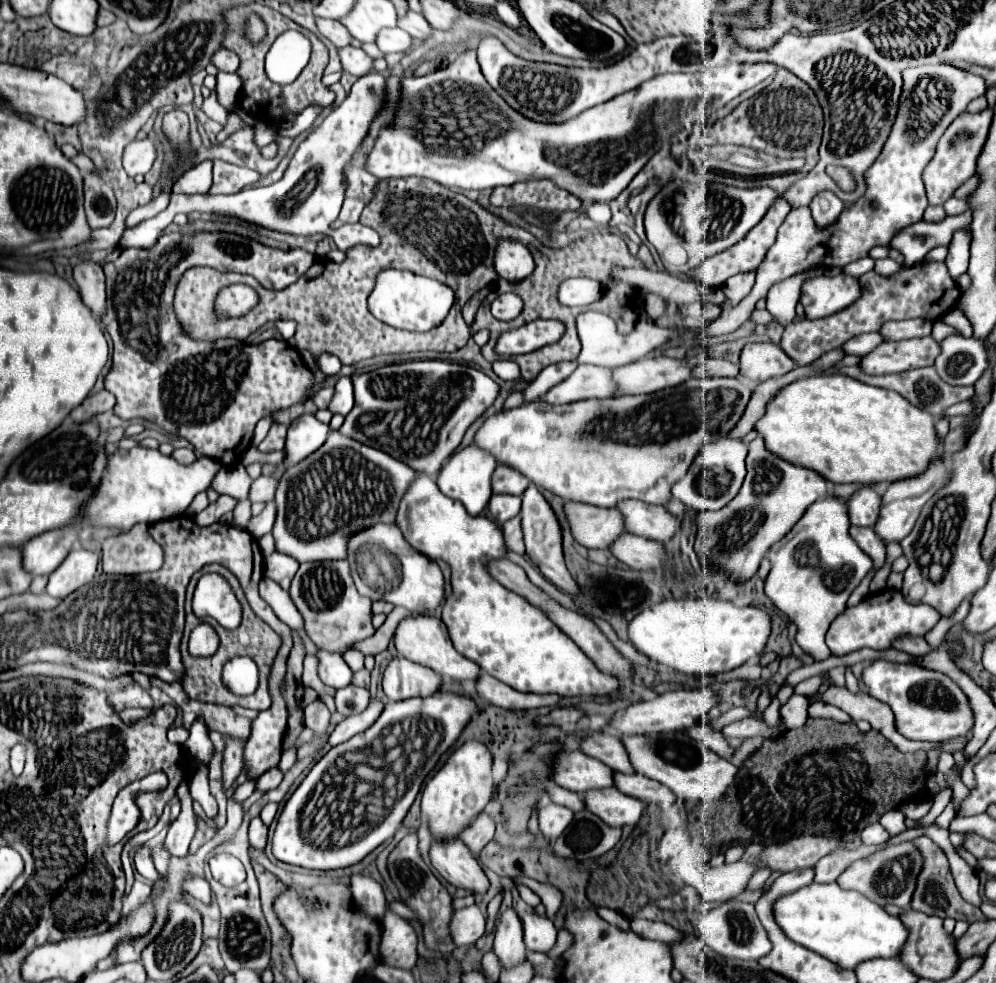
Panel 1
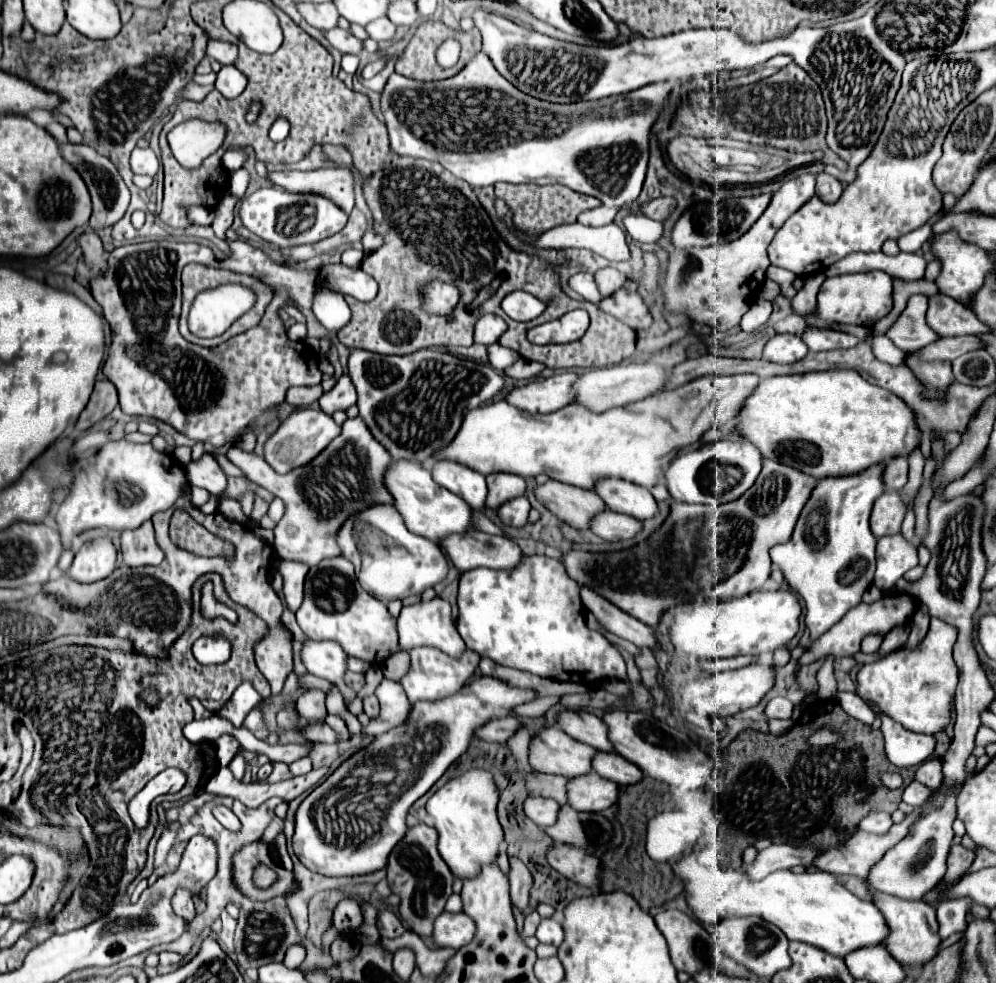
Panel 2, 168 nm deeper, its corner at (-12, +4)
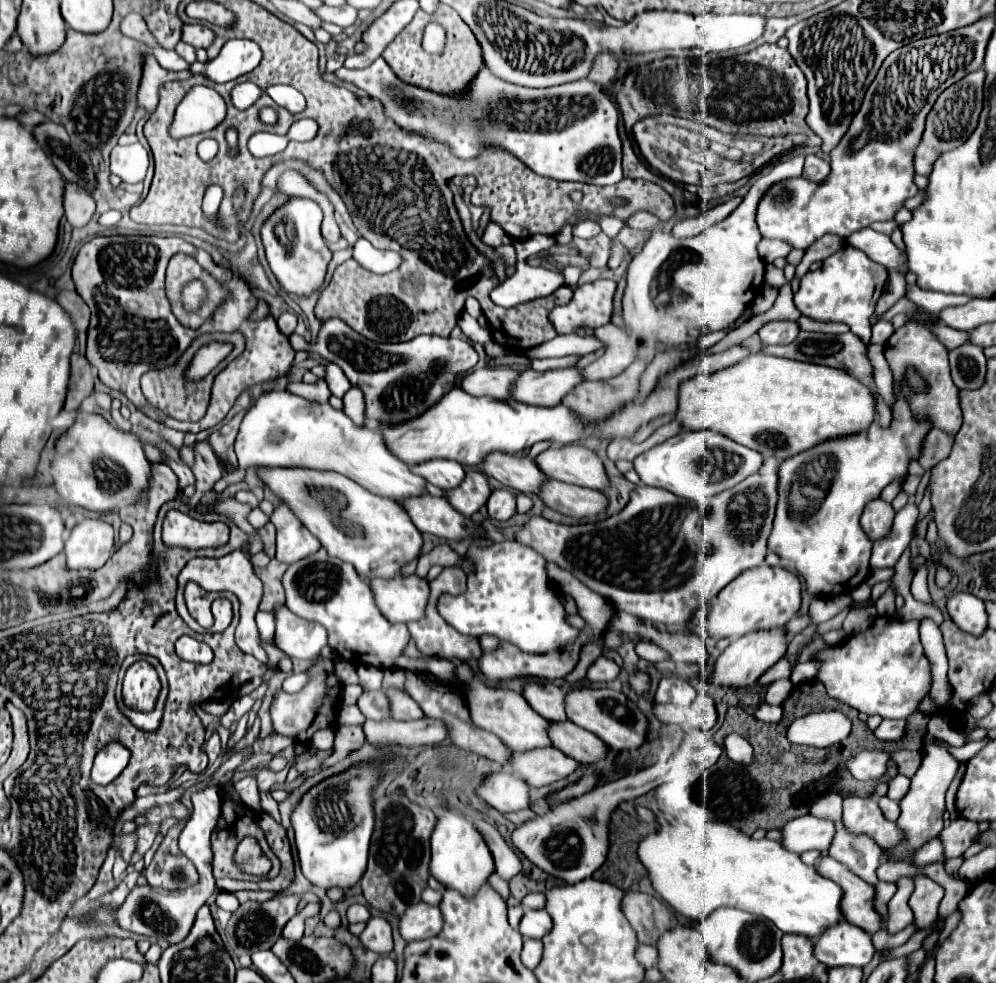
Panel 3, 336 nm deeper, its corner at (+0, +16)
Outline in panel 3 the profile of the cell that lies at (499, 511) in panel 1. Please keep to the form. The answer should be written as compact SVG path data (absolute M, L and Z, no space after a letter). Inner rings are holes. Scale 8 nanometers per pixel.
M494 490L486 502L488 514L494 520L508 520L516 514L516 494L510 490Z

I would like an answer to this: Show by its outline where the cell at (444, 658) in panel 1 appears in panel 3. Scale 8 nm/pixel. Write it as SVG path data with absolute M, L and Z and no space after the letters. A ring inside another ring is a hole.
M400 574L384 580L370 582L376 604L390 624L408 624L424 618L424 606L428 606L428 580L418 576L402 578Z

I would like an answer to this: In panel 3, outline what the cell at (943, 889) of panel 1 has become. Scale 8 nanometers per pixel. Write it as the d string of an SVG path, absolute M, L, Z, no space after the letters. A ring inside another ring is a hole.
M966 818L954 820L940 834L940 840L942 840L942 846L944 846L944 858L962 856L974 844L974 836L978 832L980 830L978 830L978 824L976 822L970 822Z

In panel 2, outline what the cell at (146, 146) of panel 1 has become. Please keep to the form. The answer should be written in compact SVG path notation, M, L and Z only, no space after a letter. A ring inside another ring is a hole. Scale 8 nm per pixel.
M134 148L130 156L130 168L134 174L146 174L146 176L156 176L158 172L158 158L150 148Z

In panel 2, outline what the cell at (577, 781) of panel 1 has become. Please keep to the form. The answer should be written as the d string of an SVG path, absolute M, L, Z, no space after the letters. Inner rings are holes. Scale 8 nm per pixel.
M550 726L542 728L530 740L528 762L534 770L546 774L560 774L566 778L592 772L592 756L596 750L570 738L562 730Z

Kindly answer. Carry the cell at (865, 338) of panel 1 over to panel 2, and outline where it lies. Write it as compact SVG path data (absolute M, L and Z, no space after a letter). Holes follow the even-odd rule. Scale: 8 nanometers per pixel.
M912 294L900 318L892 324L886 336L904 352L914 352L936 342L940 336L926 324L928 298L924 294Z

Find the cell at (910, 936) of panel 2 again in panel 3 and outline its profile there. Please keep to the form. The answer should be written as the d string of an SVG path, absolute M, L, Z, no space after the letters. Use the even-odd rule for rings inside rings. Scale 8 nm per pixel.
M824 856L816 864L818 872L832 882L840 884L844 888L842 898L842 912L848 922L860 926L868 934L876 934L882 930L886 918L876 910L876 888L862 880L860 876L852 874L844 864L836 862L830 856Z

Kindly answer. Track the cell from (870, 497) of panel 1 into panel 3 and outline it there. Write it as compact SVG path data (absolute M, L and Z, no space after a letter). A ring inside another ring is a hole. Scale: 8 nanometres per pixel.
M882 498L870 500L864 506L862 518L860 518L860 526L866 532L866 536L870 540L878 540L880 536L886 536L888 530L892 528L892 520L894 520L894 510L888 502L884 502Z

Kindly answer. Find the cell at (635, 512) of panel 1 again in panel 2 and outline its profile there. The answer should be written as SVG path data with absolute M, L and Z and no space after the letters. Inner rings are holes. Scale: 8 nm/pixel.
M600 478L594 482L592 490L602 498L606 508L634 516L638 520L652 518L658 512L656 500L648 492L648 488L642 488L628 480Z

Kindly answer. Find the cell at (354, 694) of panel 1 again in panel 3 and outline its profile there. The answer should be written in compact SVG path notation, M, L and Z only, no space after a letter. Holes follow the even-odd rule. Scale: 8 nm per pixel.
M380 690L378 692L362 692L362 696L358 698L358 708L370 720L386 720L388 712L390 712L388 700Z

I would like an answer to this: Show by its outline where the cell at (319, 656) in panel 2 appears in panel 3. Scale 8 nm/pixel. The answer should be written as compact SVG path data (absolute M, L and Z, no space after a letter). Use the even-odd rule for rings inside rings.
M286 606L274 610L276 614L276 646L290 658L316 660L326 646L326 630L310 620L298 618Z

